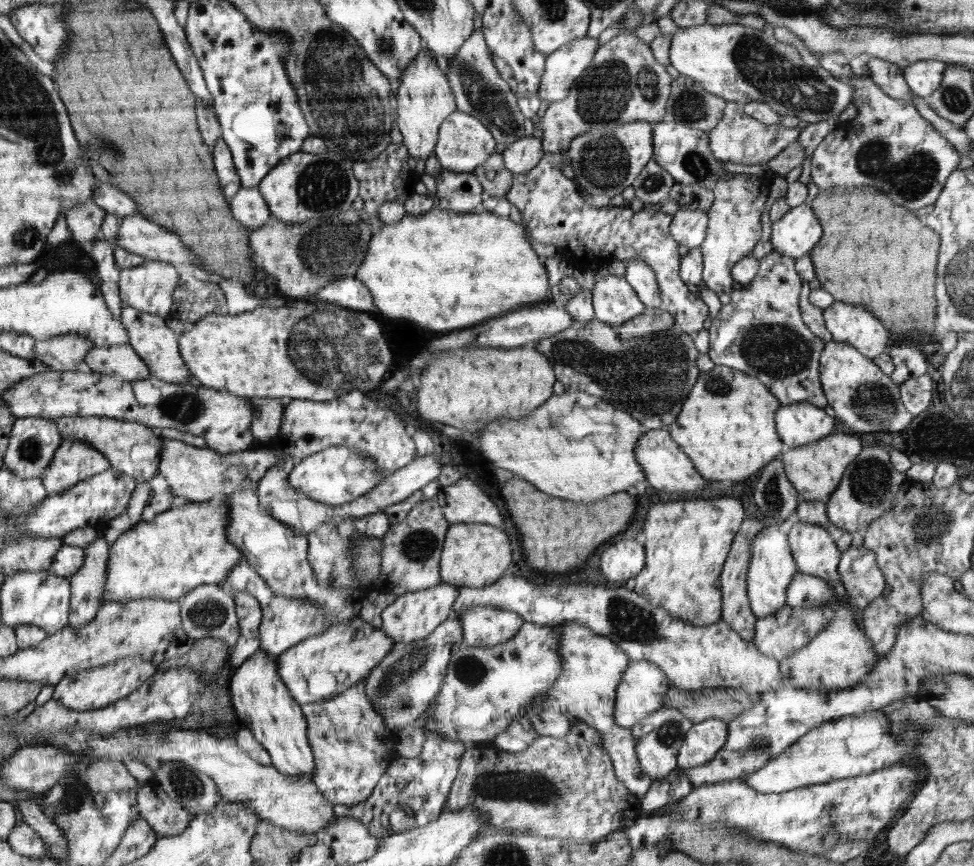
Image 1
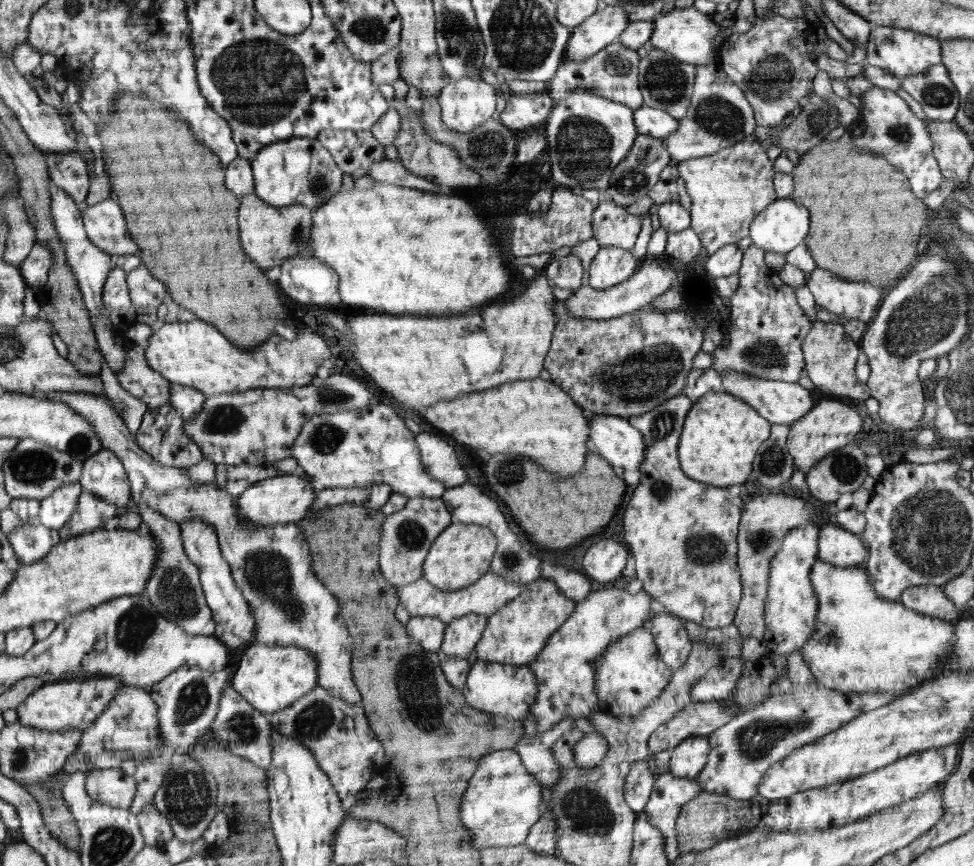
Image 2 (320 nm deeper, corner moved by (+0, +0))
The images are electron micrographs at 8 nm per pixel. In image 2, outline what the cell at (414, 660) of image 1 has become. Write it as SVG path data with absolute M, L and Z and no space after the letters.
M470 613L446 624L439 656L468 658L486 628L489 616Z

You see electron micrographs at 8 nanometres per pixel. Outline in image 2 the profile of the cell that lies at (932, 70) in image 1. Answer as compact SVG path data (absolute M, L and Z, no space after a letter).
M878 26L870 29L869 33L865 60L868 65L883 69L893 76L904 78L924 74L941 62L941 42L938 39L894 26Z

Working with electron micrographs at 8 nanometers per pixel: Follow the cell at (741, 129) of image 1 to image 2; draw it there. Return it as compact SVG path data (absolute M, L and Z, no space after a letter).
M719 64L695 66L696 78L687 115L679 120L677 131L664 140L667 153L674 160L685 161L710 156L754 134L757 122L751 104L733 84Z

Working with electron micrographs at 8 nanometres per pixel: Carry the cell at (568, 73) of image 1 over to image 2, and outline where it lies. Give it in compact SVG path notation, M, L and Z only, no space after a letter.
M606 6L604 10L598 10L572 29L564 62L583 61L618 41L628 23L628 16L620 7Z

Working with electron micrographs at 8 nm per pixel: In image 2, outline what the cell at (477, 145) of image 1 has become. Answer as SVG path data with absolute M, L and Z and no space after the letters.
M460 78L450 81L439 94L441 119L446 126L459 133L469 133L483 125L496 112L496 91L484 80Z

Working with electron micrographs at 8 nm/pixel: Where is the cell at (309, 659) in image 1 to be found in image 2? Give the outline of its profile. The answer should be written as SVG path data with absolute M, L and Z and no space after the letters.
M254 642L242 654L230 686L267 715L292 706L319 686L318 659L308 648Z

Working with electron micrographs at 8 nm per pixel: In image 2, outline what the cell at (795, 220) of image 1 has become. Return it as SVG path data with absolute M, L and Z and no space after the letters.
M790 198L776 199L749 226L752 243L765 252L790 252L805 242L808 210Z

